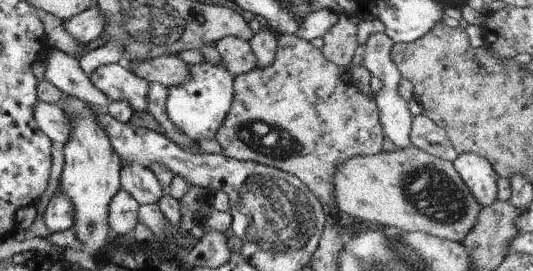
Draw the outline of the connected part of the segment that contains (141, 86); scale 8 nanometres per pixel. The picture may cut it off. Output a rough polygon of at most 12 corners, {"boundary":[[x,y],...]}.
{"boundary":[[113,63],[88,74],[112,101],[147,112],[148,83]]}

